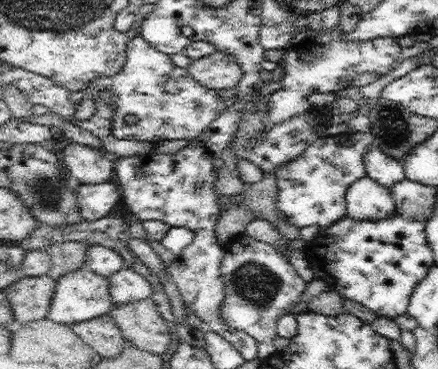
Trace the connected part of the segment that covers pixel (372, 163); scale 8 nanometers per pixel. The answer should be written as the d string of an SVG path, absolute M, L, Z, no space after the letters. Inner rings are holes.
M377 145L371 147L371 151L367 151L367 168L370 169L371 177L391 188L408 177L405 162L387 154Z

